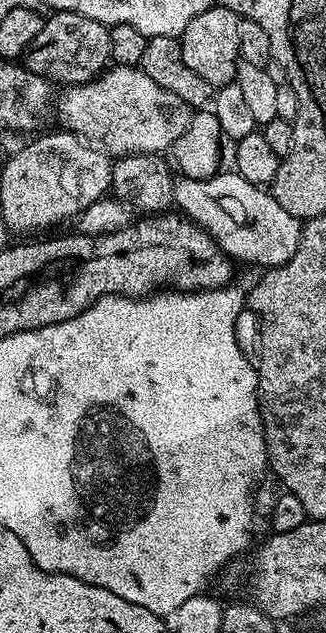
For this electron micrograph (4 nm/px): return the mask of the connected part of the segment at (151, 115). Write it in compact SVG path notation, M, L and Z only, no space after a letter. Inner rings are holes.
M109 66L95 79L85 83L73 83L63 88L64 96L59 96L54 111L67 130L75 135L99 145L109 156L150 155L164 153L173 147L186 133L194 114L182 97L162 89L155 81L150 81L139 66Z

